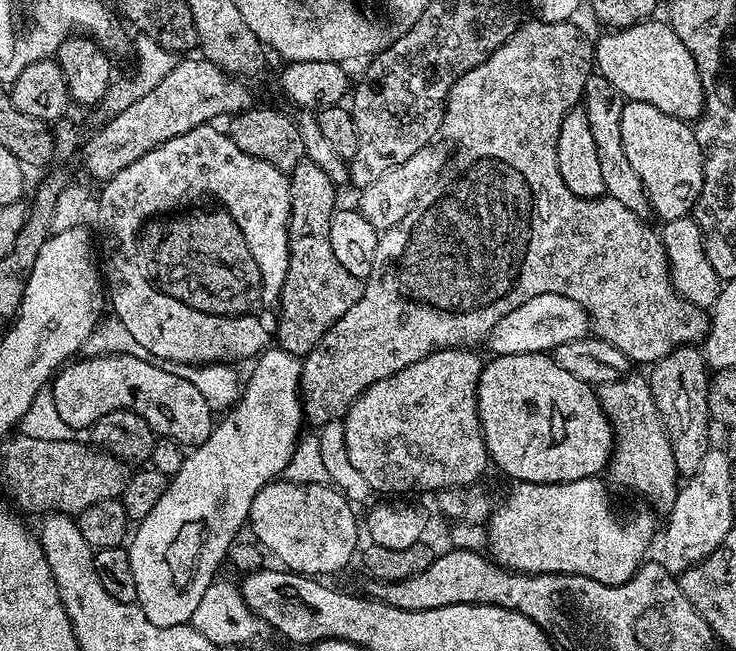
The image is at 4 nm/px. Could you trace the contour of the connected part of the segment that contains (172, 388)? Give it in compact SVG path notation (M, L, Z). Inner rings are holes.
M105 354L80 359L76 358L64 364L50 381L54 408L58 410L58 418L62 418L66 426L70 426L73 430L80 430L80 428L88 430L94 422L98 422L98 418L114 410L130 410L146 418L146 422L156 431L157 437L165 436L171 440L177 440L182 446L195 446L210 438L214 427L214 409L206 402L206 398L202 398L201 392L194 387L194 382L190 382L179 371L161 366L151 359L143 360L137 356L123 354Z

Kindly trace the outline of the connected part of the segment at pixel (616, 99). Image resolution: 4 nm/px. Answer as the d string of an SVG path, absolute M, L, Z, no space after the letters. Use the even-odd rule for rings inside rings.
M593 74L589 76L582 106L586 110L586 118L590 118L590 130L594 134L594 142L598 142L598 160L602 162L602 174L604 175L604 191L613 196L626 210L637 214L647 213L650 208L648 193L644 191L644 183L638 178L634 166L630 166L630 158L626 158L626 150L622 150L622 138L620 137L620 119L625 106L625 99L605 76Z

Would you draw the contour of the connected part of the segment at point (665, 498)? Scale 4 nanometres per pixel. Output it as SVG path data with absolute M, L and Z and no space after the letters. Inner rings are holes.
M625 374L596 388L596 397L612 427L614 443L606 476L613 485L644 492L657 513L666 514L674 506L678 491L678 473L670 438L654 402L647 379L643 375Z

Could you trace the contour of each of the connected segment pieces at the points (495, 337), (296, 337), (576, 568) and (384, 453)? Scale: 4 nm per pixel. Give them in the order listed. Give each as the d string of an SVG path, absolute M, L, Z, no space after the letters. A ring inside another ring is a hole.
M538 294L538 298L530 298L530 302L522 302L518 310L510 310L502 322L494 326L494 330L488 333L486 345L488 344L489 353L492 356L505 356L506 354L526 354L527 352L547 352L551 353L552 349L562 346L562 342L574 342L581 340L583 336L589 335L590 325L586 310L578 306L570 298L562 294Z
M310 159L300 160L296 169L290 174L292 213L288 223L288 269L280 295L274 340L279 347L301 358L307 356L320 343L320 339L330 330L330 326L334 326L334 322L338 322L338 318L342 318L346 310L350 310L350 306L358 302L358 298L362 298L364 289L364 280L350 274L350 270L346 270L342 262L338 262L338 258L334 256L334 246L331 245L330 240L330 222L332 215L338 211L336 192L338 185L332 181L330 174L326 174L322 166L318 166Z
M591 476L561 484L520 482L515 487L504 502L495 507L486 524L487 551L503 568L531 576L585 576L594 582L618 586L625 584L645 563L647 556L644 555L652 539L653 544L657 539L657 513L636 512L623 520L612 509L609 485L603 479Z
M467 347L442 348L426 358L398 370L382 382L374 382L344 415L346 450L350 463L366 478L369 489L376 492L432 492L439 494L445 488L466 488L490 468L488 447L478 414L478 382L482 360Z

